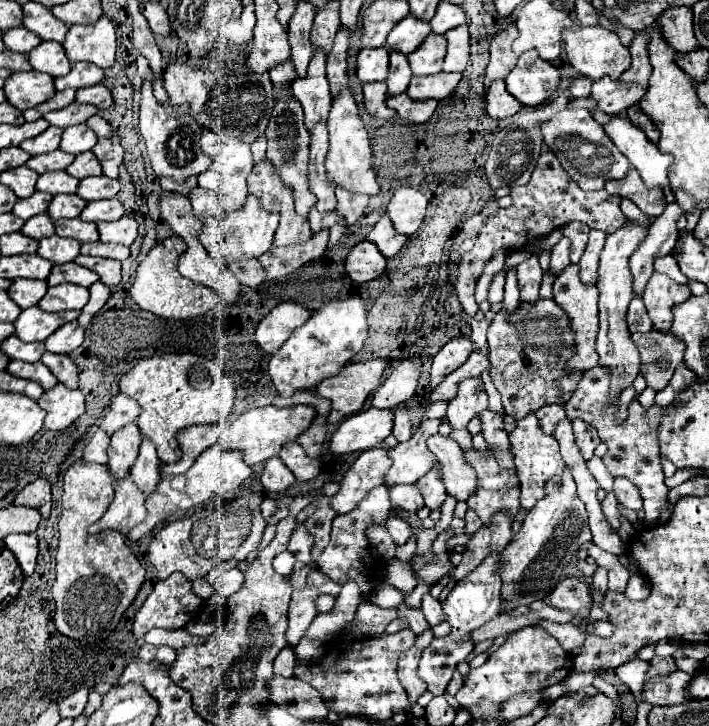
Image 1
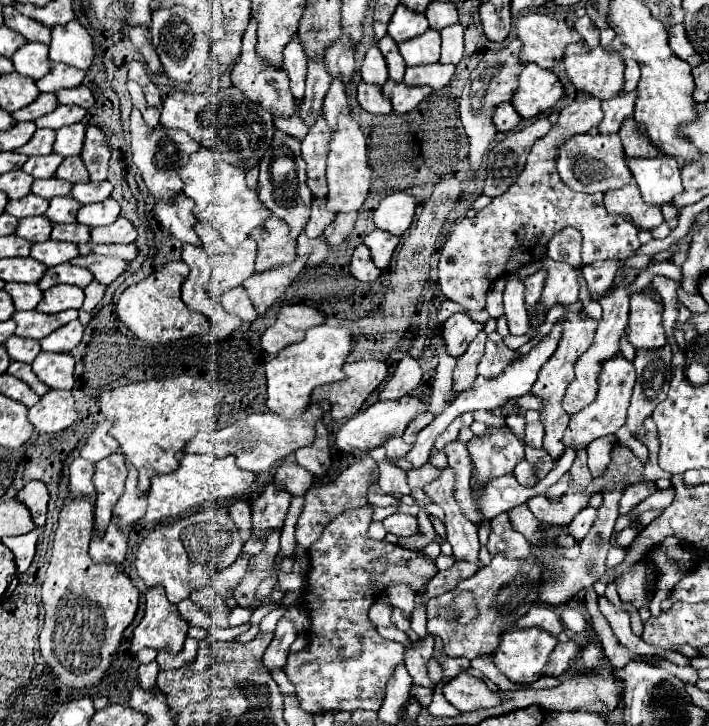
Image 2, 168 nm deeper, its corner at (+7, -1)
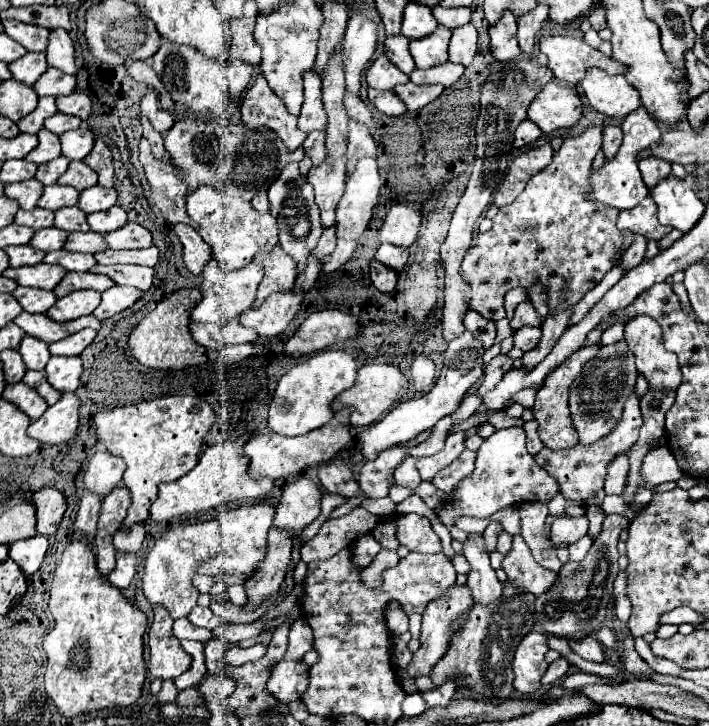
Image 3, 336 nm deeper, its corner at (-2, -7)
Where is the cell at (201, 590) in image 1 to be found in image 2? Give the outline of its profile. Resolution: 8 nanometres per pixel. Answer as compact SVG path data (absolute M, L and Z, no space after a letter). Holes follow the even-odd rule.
M189 599L181 601L181 603L177 605L177 609L179 609L179 613L183 613L183 617L187 619L187 623L189 623L191 627L203 627L203 629L213 627L213 619L211 619L207 613L203 613L203 611L201 611L195 603L191 603Z

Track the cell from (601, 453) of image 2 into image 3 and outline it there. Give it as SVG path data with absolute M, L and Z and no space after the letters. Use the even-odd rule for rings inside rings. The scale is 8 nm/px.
M618 455L616 459L612 459L612 463L608 463L608 473L606 473L606 481L604 481L604 491L606 495L620 495L624 485L626 485L626 473L628 473L628 457L626 455Z

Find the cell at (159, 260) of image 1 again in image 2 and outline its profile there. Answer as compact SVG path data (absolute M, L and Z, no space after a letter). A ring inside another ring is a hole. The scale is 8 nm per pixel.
M183 261L167 263L161 269L155 269L141 283L131 285L121 295L115 311L119 321L141 341L149 345L165 345L175 343L179 339L189 339L193 335L207 335L209 321L201 313L193 313L181 301L181 285L189 275L189 267Z

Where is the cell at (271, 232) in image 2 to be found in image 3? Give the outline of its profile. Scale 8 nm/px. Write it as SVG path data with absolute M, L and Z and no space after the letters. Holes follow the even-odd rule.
M280 243L264 255L264 279L258 287L258 301L264 301L274 291L290 291L296 281L296 261L280 247Z

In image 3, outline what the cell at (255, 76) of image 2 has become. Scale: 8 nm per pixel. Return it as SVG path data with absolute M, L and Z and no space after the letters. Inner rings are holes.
M258 73L242 97L242 121L248 127L264 125L274 129L290 151L300 147L306 139L304 131L296 125L298 117L284 107L284 101L268 87L262 73Z

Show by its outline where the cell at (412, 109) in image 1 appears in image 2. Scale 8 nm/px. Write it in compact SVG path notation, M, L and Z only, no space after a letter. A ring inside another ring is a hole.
M387 79L387 83L383 85L383 95L393 103L393 109L397 113L413 111L429 93L431 93L431 87L427 87L427 85L409 87L403 81L397 83L393 79Z

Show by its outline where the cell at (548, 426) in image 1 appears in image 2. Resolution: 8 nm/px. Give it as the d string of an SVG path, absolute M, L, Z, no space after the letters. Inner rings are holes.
M539 411L525 413L525 443L529 447L541 449L543 445L543 425L539 425Z

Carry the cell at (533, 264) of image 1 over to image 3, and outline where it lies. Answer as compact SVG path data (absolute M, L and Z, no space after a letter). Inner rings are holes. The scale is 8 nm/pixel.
M520 327L520 331L514 333L514 347L522 351L530 351L538 345L540 335L542 335L540 327Z

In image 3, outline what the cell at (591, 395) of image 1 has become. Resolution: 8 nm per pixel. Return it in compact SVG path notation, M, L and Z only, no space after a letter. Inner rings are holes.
M584 515L576 519L554 519L550 529L550 539L554 541L554 545L574 543L580 537L584 537L586 531L588 531L588 521Z

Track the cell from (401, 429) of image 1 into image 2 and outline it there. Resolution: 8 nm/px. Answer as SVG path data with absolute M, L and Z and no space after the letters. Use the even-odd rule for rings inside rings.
M389 439L385 445L387 451L387 461L395 467L401 467L405 471L411 469L411 463L405 459L405 455L411 451L411 445L407 445L403 439Z

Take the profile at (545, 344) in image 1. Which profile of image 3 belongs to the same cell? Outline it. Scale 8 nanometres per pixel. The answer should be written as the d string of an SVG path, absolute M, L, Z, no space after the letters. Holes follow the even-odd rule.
M498 355L498 357L494 357L494 359L486 365L486 369L484 369L484 383L478 387L478 393L484 395L486 391L490 391L490 389L494 387L494 383L498 383L498 381L502 379L502 375L508 371L510 363L512 363L512 361L508 359L508 355Z

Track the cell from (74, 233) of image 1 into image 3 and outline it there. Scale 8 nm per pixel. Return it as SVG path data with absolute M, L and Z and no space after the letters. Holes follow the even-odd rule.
M86 231L86 233L68 233L68 241L64 243L64 249L68 251L82 251L82 253L98 253L108 249L108 243L100 233Z

